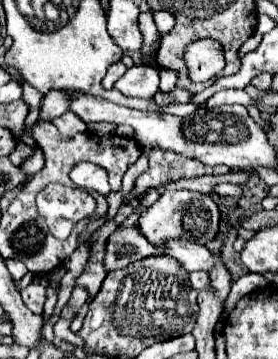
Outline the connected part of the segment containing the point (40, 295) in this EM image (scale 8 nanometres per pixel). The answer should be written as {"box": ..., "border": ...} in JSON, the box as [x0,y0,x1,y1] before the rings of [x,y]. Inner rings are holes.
{"box":[22,283,46,315],"border":[[[30,283],[26,289],[22,289],[22,301],[24,305],[36,313],[36,315],[42,315],[42,307],[44,307],[44,301],[46,301],[46,291],[40,283]]]}

